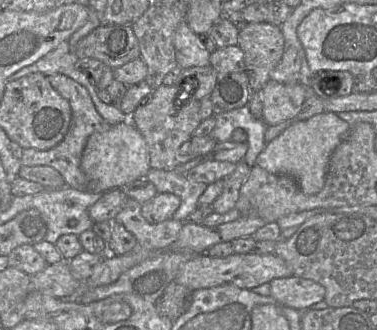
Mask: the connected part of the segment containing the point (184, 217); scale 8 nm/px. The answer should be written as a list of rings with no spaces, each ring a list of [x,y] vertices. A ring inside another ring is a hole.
[[[151,168],[147,174],[158,193],[171,193],[180,198],[180,206],[173,218],[187,222],[191,213],[198,207],[198,200],[207,186],[204,183],[190,181],[186,174],[176,171],[163,171]]]

